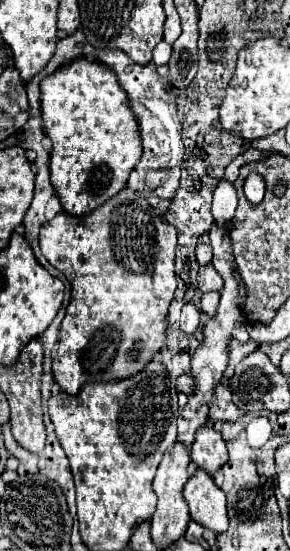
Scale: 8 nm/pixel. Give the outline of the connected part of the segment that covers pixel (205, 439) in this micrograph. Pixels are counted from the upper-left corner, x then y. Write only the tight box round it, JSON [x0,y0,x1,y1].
[190,426,228,474]

